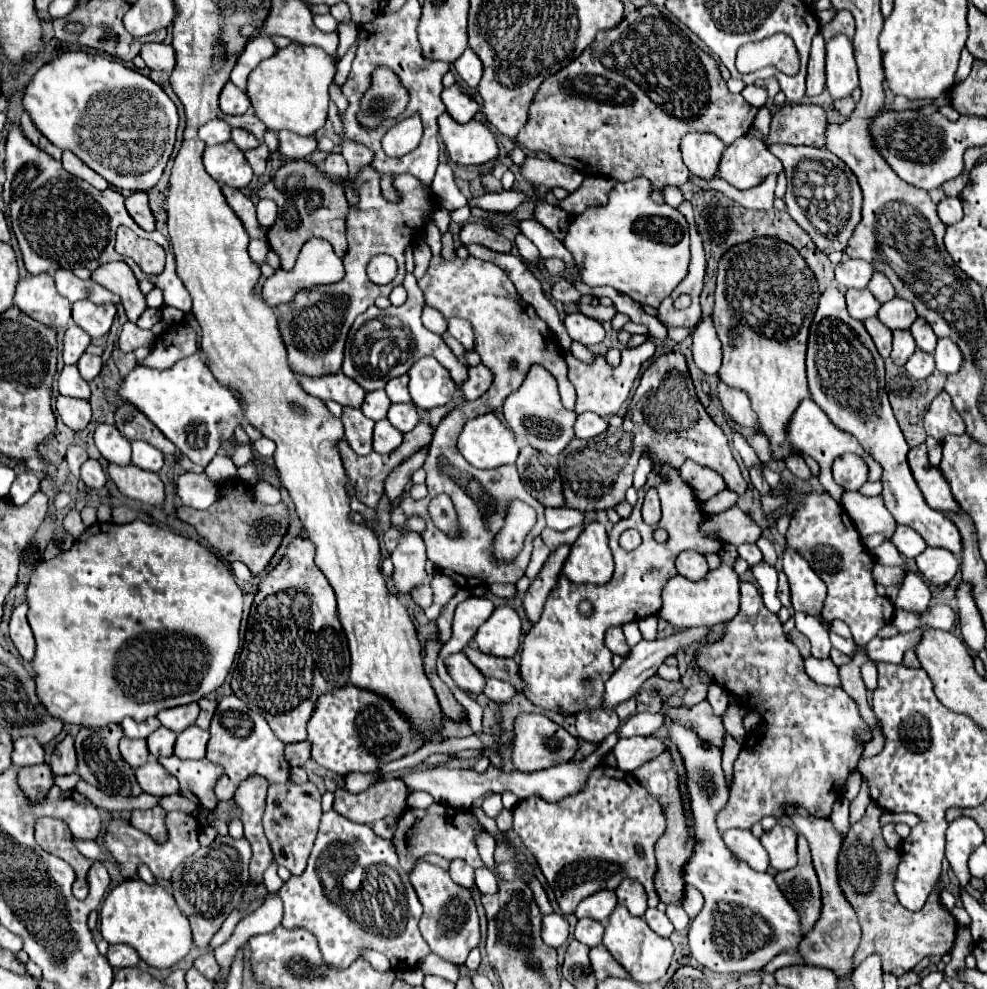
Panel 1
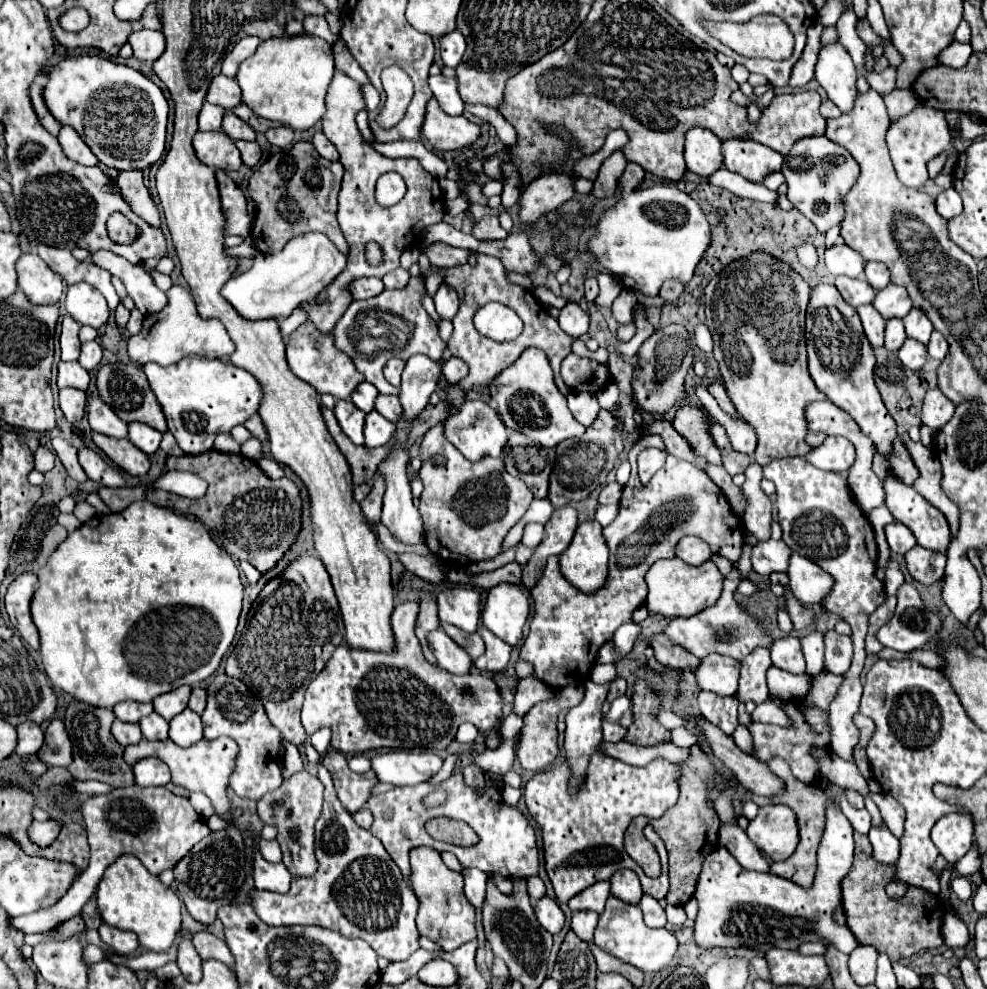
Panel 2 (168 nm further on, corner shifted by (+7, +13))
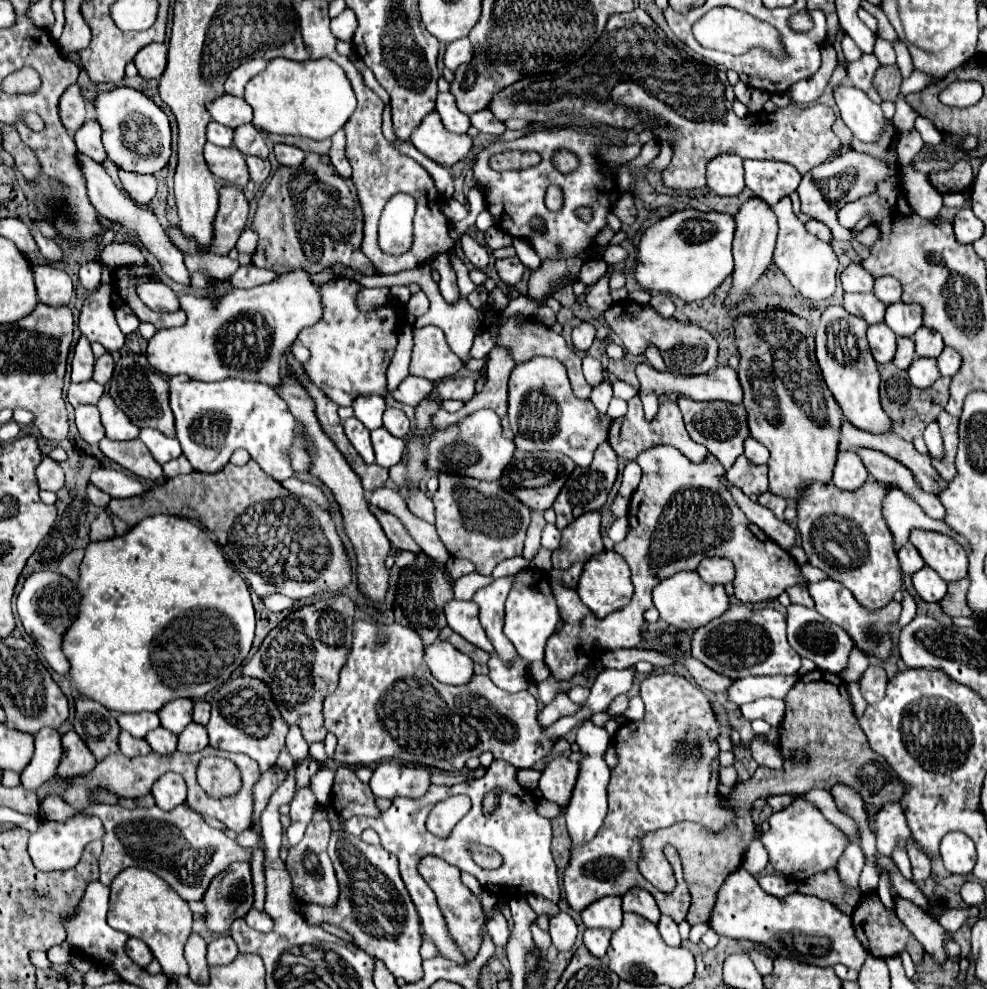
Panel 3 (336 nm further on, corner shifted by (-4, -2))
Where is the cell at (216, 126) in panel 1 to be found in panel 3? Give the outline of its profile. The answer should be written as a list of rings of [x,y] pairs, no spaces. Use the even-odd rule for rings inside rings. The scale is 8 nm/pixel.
[[[214,120],[208,124],[208,142],[216,146],[232,146],[232,134],[234,130],[224,124],[218,124]]]

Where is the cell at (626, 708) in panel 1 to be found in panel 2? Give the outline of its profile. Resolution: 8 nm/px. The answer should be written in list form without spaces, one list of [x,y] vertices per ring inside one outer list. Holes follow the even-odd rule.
[[[617,677],[617,679],[613,679],[611,683],[609,683],[609,693],[607,693],[607,701],[611,703],[615,697],[619,697],[619,695],[623,695],[625,693],[625,689],[627,689],[627,685],[625,685],[625,679],[623,677]]]

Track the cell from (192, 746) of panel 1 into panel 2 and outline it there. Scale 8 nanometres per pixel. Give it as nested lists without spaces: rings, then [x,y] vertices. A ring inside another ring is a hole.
[[[191,709],[181,711],[169,721],[169,739],[181,747],[189,747],[203,739],[203,725],[201,717]]]

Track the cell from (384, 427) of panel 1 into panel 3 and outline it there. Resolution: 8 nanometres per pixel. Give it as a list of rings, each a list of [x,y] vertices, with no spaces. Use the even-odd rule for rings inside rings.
[[[386,428],[372,430],[372,446],[376,454],[376,464],[382,468],[390,468],[400,462],[402,450],[404,450],[404,440],[392,436]]]

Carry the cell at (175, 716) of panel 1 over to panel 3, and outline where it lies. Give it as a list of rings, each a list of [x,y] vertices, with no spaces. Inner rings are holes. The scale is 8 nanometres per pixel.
[[[190,698],[172,700],[158,712],[160,724],[170,732],[180,734],[192,722],[192,708],[194,708],[194,702]]]

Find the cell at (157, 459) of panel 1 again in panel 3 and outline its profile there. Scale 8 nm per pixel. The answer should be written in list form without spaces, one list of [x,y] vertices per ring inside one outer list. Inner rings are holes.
[[[152,428],[140,430],[140,440],[146,444],[146,448],[150,450],[150,454],[154,456],[154,460],[158,464],[166,464],[168,460],[178,458],[182,454],[178,440],[176,438],[168,438],[158,430],[152,430]]]

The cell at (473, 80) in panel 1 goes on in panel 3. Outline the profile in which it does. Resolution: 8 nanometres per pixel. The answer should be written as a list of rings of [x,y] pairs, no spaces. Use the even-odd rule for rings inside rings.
[[[462,38],[462,40],[456,40],[446,46],[444,64],[446,64],[446,68],[450,68],[454,72],[460,64],[468,64],[472,60],[472,56],[474,56],[474,48],[472,48],[470,40]]]

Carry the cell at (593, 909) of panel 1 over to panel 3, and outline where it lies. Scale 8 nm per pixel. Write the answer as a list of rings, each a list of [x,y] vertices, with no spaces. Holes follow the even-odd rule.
[[[604,896],[604,900],[596,900],[596,904],[590,904],[582,912],[582,922],[586,928],[618,930],[622,924],[622,898]]]

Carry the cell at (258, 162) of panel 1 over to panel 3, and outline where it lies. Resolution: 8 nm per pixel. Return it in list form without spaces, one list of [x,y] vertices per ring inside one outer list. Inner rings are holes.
[[[246,156],[246,162],[248,162],[248,168],[250,168],[250,178],[256,184],[262,184],[270,174],[270,162],[256,158],[256,156]]]

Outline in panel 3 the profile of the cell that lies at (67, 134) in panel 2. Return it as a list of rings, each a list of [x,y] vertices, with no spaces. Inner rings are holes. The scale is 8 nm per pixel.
[[[94,120],[84,122],[84,126],[74,134],[74,142],[76,142],[78,152],[92,158],[94,162],[102,164],[106,160],[106,152],[100,142],[100,126]]]

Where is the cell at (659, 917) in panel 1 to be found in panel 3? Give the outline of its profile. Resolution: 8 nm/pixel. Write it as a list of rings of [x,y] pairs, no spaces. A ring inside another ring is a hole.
[[[662,916],[662,918],[660,918],[660,922],[658,922],[658,930],[660,930],[662,940],[664,940],[668,946],[680,946],[678,926],[676,926],[676,922],[674,922],[670,916]]]

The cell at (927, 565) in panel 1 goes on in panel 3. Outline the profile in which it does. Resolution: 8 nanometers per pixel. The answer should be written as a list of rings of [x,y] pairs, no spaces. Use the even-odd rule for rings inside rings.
[[[930,566],[920,568],[912,576],[912,584],[914,584],[916,592],[920,594],[920,598],[926,602],[940,602],[946,594],[946,588],[948,588],[948,584]]]

